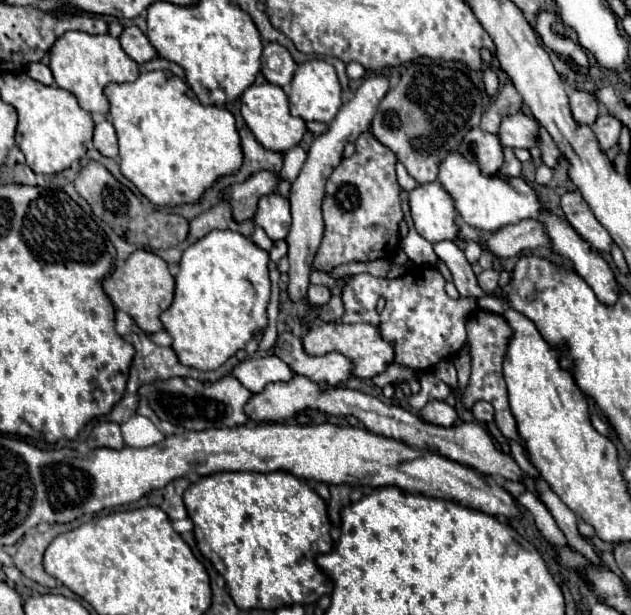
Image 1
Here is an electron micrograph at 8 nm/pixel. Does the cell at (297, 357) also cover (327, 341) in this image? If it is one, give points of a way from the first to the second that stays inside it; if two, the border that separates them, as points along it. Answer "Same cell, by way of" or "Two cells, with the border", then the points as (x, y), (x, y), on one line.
Two cells, with the border (301, 338), (306, 353), (320, 356), (326, 355), (326, 353), (338, 352), (343, 353), (346, 357), (352, 358), (352, 361), (355, 362), (355, 378)

